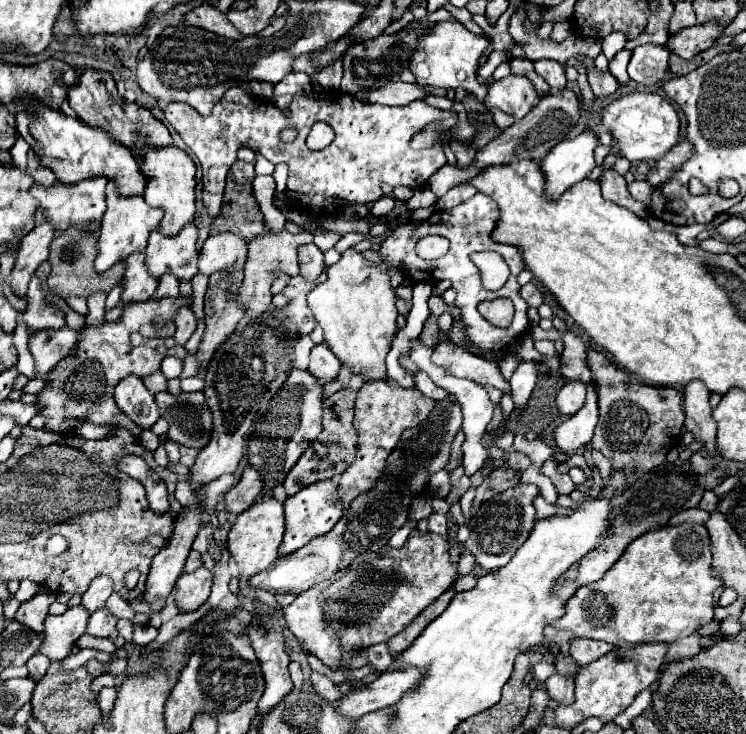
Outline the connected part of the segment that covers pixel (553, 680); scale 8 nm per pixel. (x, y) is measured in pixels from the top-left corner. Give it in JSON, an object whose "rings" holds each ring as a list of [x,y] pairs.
{"rings":[[[553,674],[553,676],[547,678],[545,686],[547,686],[547,692],[553,700],[557,700],[561,704],[573,704],[573,700],[575,700],[575,694],[573,694],[575,680],[571,676]]]}

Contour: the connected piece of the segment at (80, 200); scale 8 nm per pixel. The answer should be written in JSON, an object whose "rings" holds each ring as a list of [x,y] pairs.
{"rings":[[[105,176],[85,178],[85,180],[75,182],[75,184],[55,182],[55,184],[47,186],[47,188],[39,186],[39,184],[33,184],[31,194],[39,200],[39,206],[47,210],[47,220],[55,226],[55,230],[63,232],[67,226],[77,224],[83,230],[95,232],[99,228],[101,216],[105,212],[105,184],[107,184]]]}

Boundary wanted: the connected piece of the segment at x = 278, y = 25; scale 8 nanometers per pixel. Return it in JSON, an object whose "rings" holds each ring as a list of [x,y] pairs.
{"rings":[[[273,16],[273,18],[271,18],[271,24],[269,24],[267,28],[259,32],[259,36],[261,37],[273,36],[273,34],[281,30],[285,26],[285,24],[286,24],[285,16]]]}

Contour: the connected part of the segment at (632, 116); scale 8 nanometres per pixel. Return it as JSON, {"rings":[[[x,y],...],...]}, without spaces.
{"rings":[[[633,92],[613,100],[603,112],[601,122],[617,140],[617,154],[631,162],[657,162],[661,160],[677,142],[681,132],[681,120],[671,104],[671,100],[651,94],[651,92]]]}

